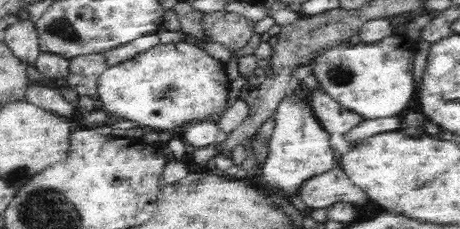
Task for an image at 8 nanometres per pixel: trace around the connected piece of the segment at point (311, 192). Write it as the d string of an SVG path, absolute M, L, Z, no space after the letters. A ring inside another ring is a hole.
M337 166L311 177L301 188L299 196L311 210L327 209L337 202L343 202L353 205L362 213L368 204L372 204L367 193L352 184L349 177Z

